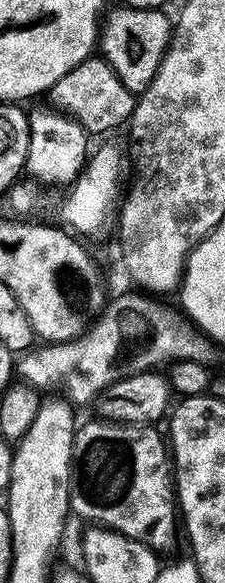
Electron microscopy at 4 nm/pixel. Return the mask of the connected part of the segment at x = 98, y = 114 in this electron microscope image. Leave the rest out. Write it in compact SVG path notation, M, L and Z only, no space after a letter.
M102 59L86 61L81 67L69 71L61 83L52 87L49 100L58 112L70 117L89 135L111 133L122 125L124 128L135 114L137 104L136 94L131 93L125 83L121 83L117 71L113 71L110 63Z

